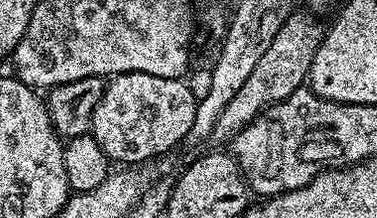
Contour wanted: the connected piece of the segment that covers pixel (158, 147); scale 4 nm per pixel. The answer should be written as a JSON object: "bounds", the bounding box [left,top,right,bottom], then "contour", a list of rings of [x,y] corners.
{"bounds":[90,72,197,164],"contour":[[[142,72],[118,74],[105,85],[102,100],[98,100],[98,108],[94,108],[90,133],[113,163],[148,164],[144,162],[187,139],[194,124],[197,101],[187,81],[179,77],[163,79]]]}

